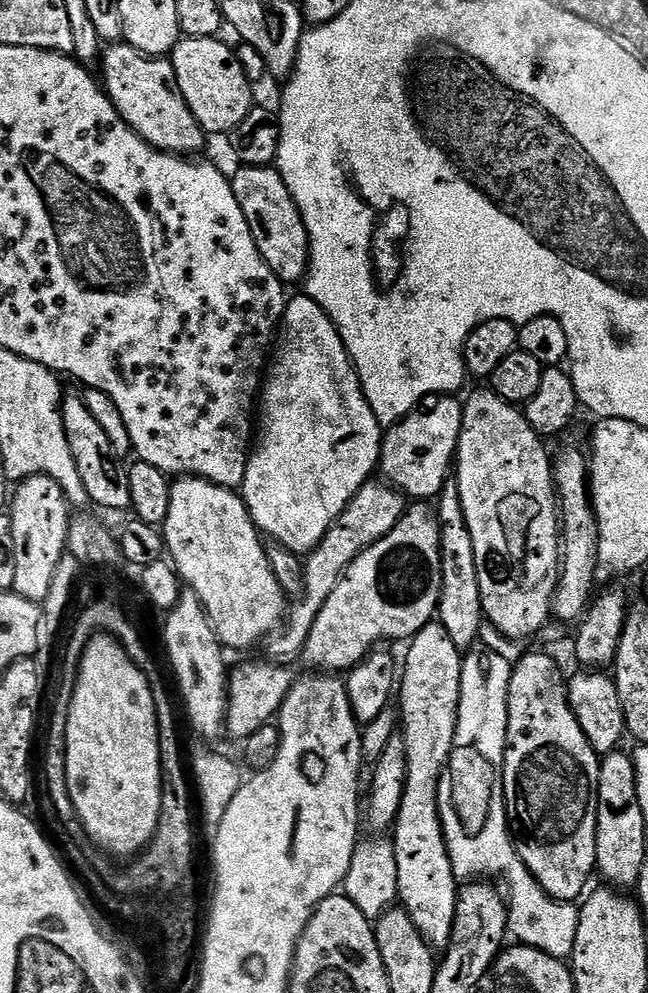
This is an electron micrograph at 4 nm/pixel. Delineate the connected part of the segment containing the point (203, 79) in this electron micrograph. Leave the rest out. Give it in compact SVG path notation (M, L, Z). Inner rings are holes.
M184 38L170 54L174 74L182 90L182 98L186 106L190 106L196 121L208 134L231 134L254 107L253 85L248 83L235 51L231 47L228 49L222 41L220 38Z

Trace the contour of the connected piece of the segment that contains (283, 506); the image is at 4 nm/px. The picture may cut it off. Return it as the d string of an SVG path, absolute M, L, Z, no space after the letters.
M300 294L300 296L294 297L293 300L291 297L285 303L284 318L281 320L278 329L278 343L274 348L274 359L267 369L266 379L262 384L262 412L263 408L264 421L261 424L259 421L258 439L251 449L248 465L246 466L246 478L242 489L244 504L248 508L248 513L252 515L252 521L256 524L257 529L269 541L281 544L282 547L288 548L294 553L307 554L320 543L320 540L326 534L326 530L340 517L342 510L354 498L356 491L363 484L369 483L371 476L368 475L377 471L380 462L380 442L382 439L382 425L378 422L374 410L370 410L370 402L366 402L362 382L358 378L356 367L352 364L351 358L348 357L348 351L338 334L336 324L328 317L326 310L322 306L318 306L318 302L314 302L307 294Z

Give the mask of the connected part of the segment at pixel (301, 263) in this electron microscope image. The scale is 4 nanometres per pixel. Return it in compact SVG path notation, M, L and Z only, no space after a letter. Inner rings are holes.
M237 167L236 176L231 177L234 198L238 198L238 206L242 206L242 214L246 214L246 222L250 226L250 234L254 234L254 242L270 270L276 277L292 286L305 279L308 274L308 231L304 225L302 214L275 167L250 168Z

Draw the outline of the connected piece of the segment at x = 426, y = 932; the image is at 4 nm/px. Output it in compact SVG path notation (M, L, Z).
M439 622L422 626L422 630L418 630L418 634L411 637L408 646L408 657L404 662L402 660L402 679L398 684L398 700L400 696L398 711L402 735L406 742L406 790L402 794L402 806L398 810L398 818L390 836L398 866L396 894L399 903L410 914L414 926L418 926L424 941L433 949L443 950L447 948L454 930L460 888L446 846L444 827L440 821L440 780L446 774L448 759L456 738L464 662L462 650L454 646L450 634L446 634L446 626L442 626Z

